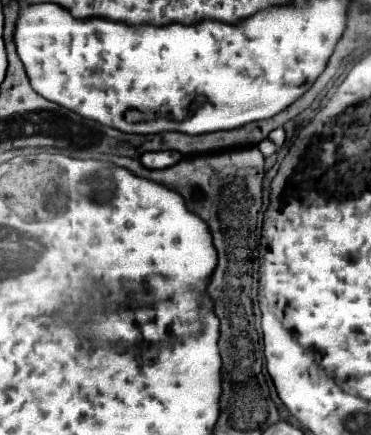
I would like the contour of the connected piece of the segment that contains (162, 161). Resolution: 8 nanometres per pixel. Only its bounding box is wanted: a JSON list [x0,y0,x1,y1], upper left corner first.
[140,151,182,169]

